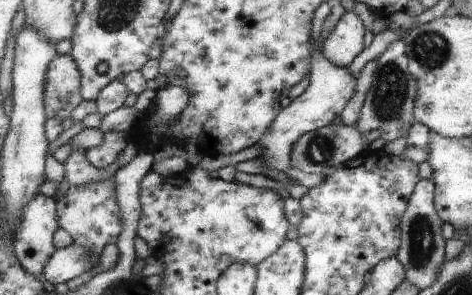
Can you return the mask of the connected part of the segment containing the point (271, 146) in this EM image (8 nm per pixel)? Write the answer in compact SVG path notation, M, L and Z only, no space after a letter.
M310 40L310 45L312 45L312 65L311 73L309 75L310 83L306 88L306 91L297 98L292 98L291 103L288 104L281 111L280 115L276 120L273 121L272 127L269 131L265 133L264 137L259 141L259 155L255 158L261 160L261 165L263 169L256 174L262 174L269 178L270 171L280 171L286 173L290 167L293 167L291 161L293 159L292 152L294 151L295 145L301 137L304 137L307 133L318 131L319 129L325 128L330 124L334 123L335 118L338 118L340 113L344 111L344 107L348 105L348 101L354 95L356 87L356 79L348 73L348 69L341 68L340 66L334 65L324 54L323 51L317 51L313 49L313 41Z

